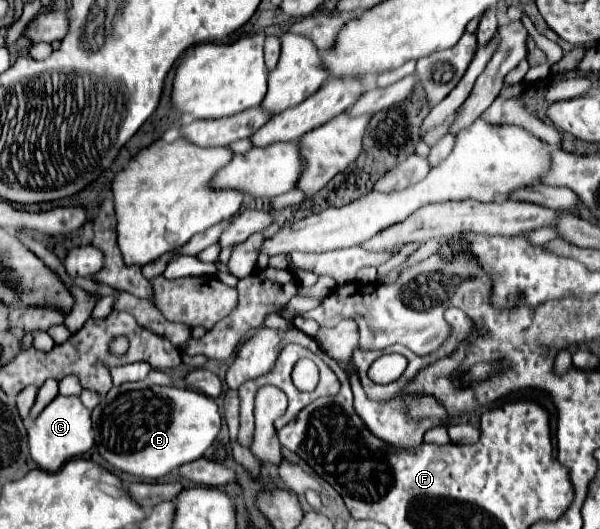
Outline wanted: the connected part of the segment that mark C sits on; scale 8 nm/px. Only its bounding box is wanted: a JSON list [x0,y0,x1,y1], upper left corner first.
[29,395,93,471]

